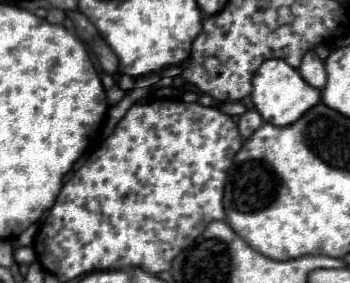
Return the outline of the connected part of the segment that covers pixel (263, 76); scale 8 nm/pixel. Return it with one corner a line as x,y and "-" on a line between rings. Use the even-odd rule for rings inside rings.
266,60
258,72
254,74
254,90
252,90
252,102
256,110
262,114
262,118
268,124
274,126
288,126
294,124
304,112
308,112
314,104
320,102
320,90
306,84
296,68
288,66
284,60

